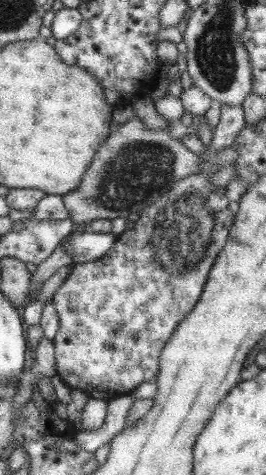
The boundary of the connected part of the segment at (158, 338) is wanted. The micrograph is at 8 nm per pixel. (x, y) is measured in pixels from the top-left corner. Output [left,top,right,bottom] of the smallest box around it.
[51,104,246,403]

